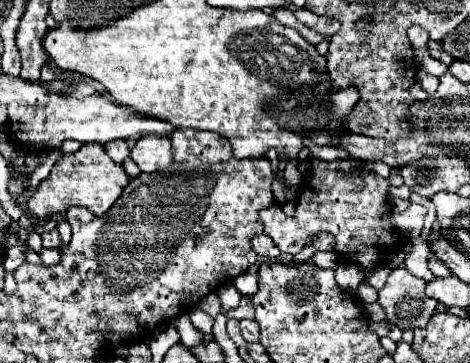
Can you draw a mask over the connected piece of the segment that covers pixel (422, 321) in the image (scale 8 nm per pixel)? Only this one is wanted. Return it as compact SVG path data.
M403 267L393 269L385 287L379 291L379 305L385 309L387 321L401 331L423 329L439 305L425 295L425 285L423 279Z

